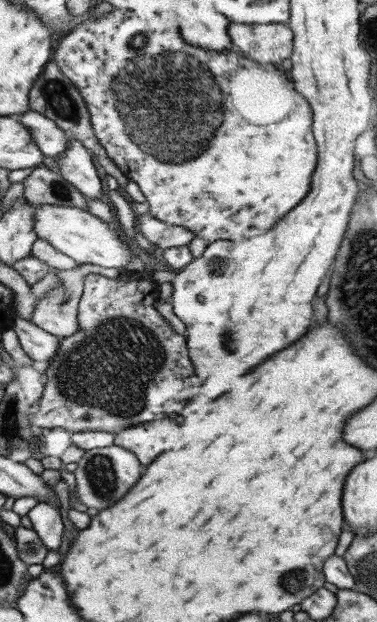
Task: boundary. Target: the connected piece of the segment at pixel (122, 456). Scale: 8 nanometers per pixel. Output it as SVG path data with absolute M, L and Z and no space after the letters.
M121 445L86 451L75 471L80 498L88 507L105 510L119 502L141 480L143 472L145 466L137 454Z

